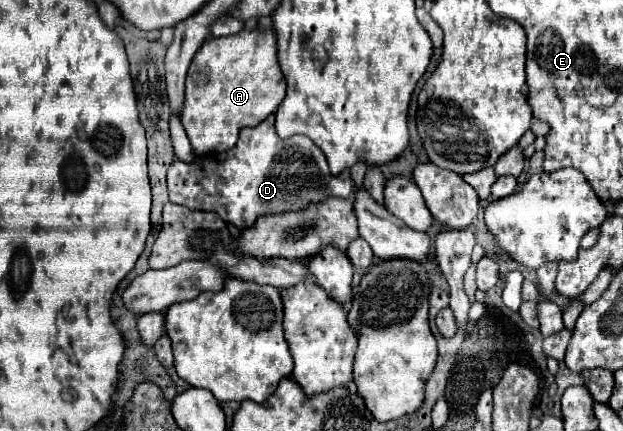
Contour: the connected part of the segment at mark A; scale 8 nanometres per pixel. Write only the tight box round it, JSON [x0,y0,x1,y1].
[181,30,287,154]

